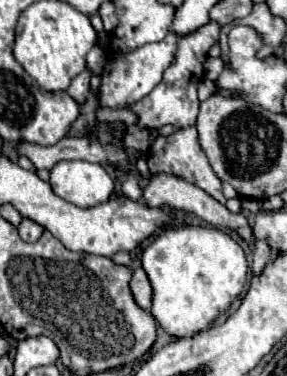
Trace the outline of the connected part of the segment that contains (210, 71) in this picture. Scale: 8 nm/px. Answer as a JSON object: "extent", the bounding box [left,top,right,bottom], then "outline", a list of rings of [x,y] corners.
{"extent":[204,57,224,81],"outline":[[[208,57],[208,59],[206,59],[206,63],[204,63],[206,77],[208,77],[208,79],[212,79],[212,81],[216,81],[216,79],[218,79],[218,75],[222,73],[222,69],[224,69],[224,63],[222,63],[220,59],[212,59],[212,57]]]}

